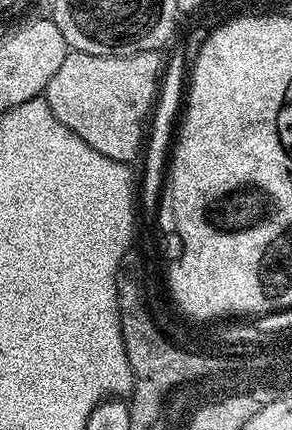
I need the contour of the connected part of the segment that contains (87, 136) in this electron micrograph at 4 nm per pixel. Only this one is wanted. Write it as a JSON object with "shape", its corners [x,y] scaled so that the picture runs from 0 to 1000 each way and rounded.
{"shape":[[[541,116],[476,119],[462,128],[298,128],[260,119],[226,121],[202,165],[161,193],[147,233],[175,249],[188,277],[216,286],[284,333],[325,342],[339,360],[432,379],[479,367],[503,328],[503,274],[527,260],[531,237],[558,172],[558,133]]]}

